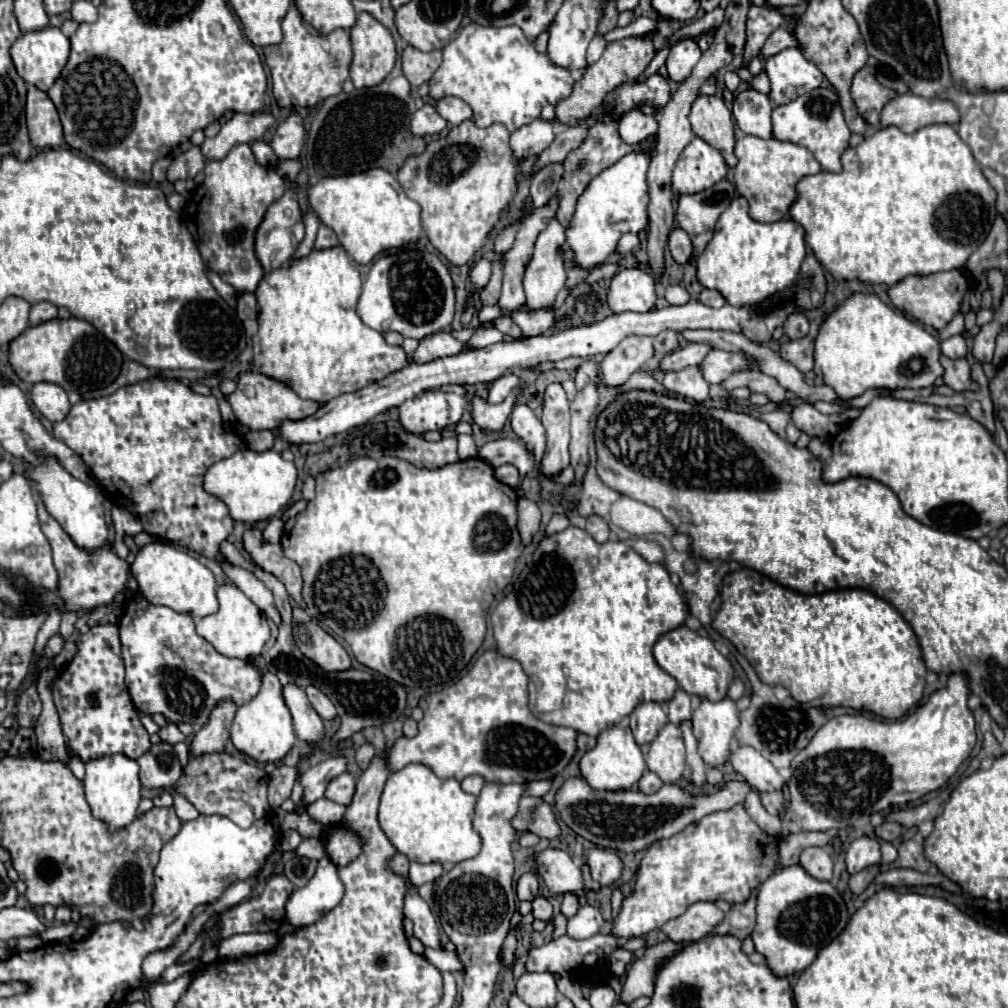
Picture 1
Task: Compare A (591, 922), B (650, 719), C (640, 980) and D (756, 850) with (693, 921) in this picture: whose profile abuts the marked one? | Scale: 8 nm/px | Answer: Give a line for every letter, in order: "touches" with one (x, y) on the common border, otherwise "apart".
A: apart
B: apart
C: touches (675, 942)
D: touches (686, 909)

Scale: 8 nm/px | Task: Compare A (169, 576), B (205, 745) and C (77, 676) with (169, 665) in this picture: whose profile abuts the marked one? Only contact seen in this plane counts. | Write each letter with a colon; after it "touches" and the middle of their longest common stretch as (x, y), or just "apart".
A: touches (165, 605)
B: touches (214, 709)
C: touches (124, 671)

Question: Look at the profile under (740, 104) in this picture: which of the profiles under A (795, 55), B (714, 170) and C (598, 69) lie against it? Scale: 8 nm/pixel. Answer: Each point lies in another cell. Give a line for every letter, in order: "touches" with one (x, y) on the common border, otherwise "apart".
A: touches (770, 100)
B: apart
C: apart

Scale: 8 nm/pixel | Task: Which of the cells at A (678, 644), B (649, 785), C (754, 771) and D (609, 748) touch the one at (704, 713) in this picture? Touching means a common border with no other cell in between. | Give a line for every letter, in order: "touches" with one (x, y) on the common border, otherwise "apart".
A: touches (711, 700)
B: apart
C: touches (731, 754)
D: apart

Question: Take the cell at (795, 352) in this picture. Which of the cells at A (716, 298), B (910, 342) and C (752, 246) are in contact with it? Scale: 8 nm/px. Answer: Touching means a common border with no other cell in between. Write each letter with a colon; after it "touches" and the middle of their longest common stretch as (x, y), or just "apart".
A: apart
B: touches (814, 343)
C: apart

